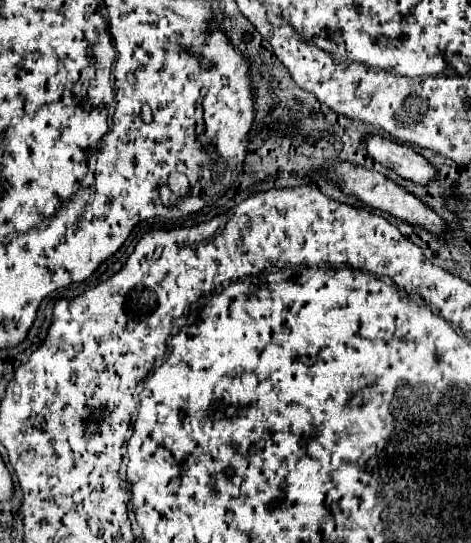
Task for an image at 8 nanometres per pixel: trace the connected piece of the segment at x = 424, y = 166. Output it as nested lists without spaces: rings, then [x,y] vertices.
[[[381,135],[367,137],[367,151],[369,155],[381,163],[383,167],[395,171],[399,177],[417,183],[417,185],[431,185],[437,179],[437,169],[425,157],[411,151],[405,145],[389,141]]]

